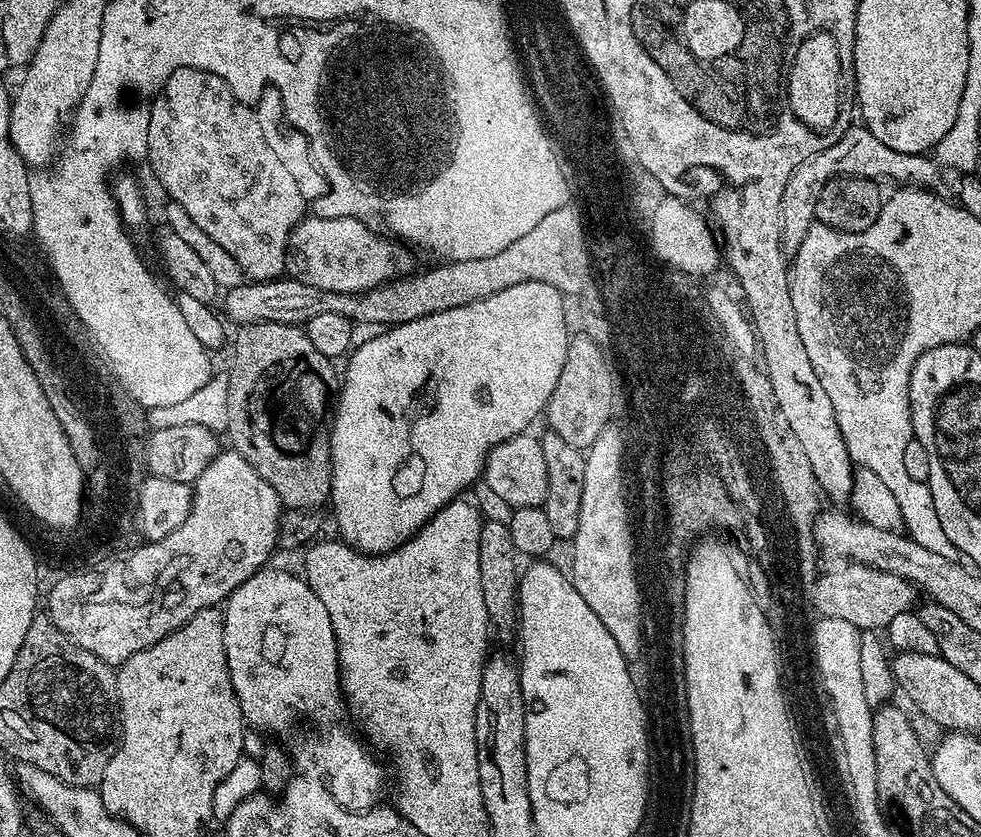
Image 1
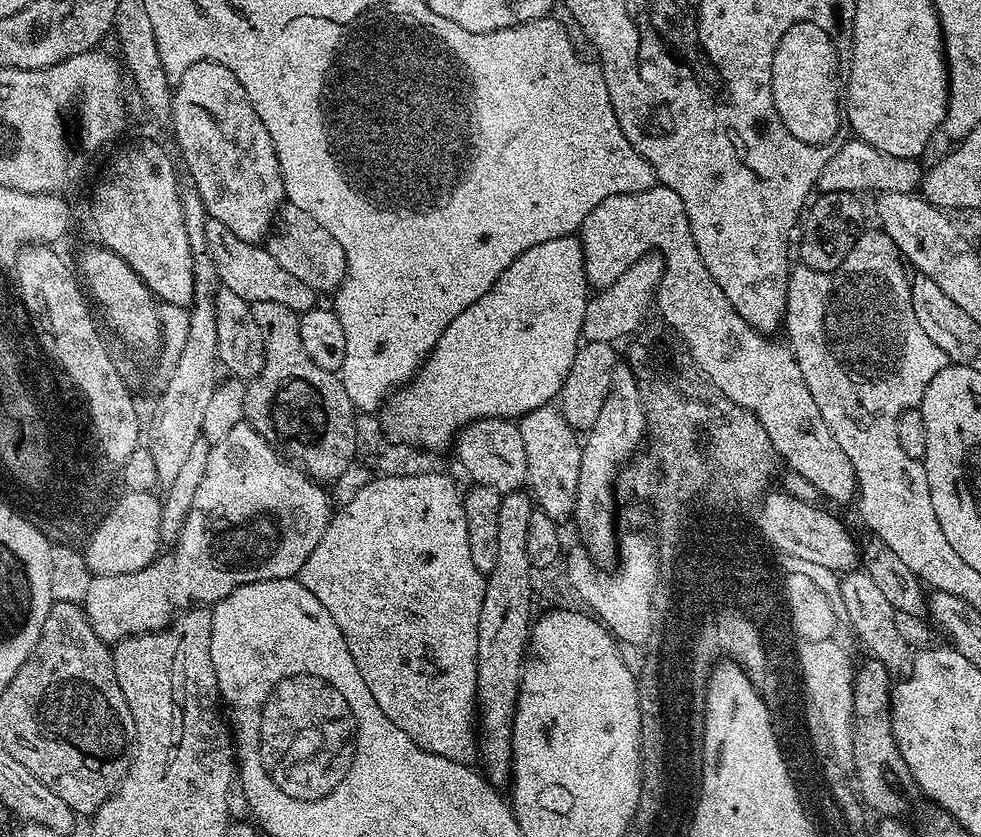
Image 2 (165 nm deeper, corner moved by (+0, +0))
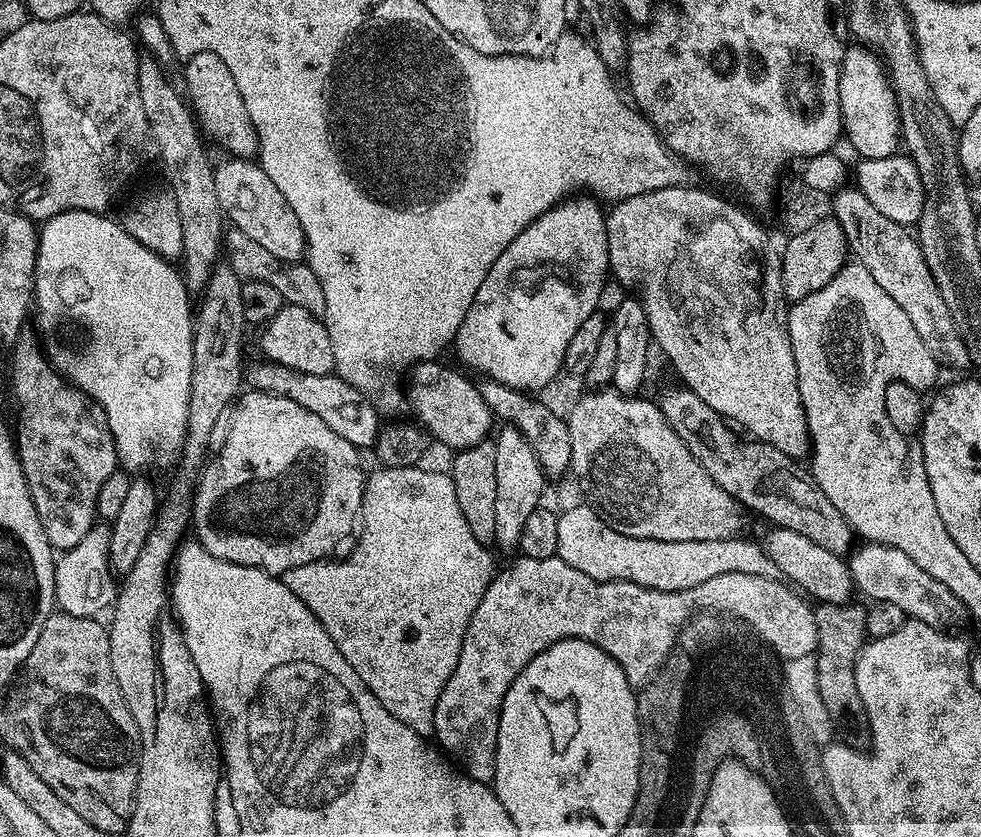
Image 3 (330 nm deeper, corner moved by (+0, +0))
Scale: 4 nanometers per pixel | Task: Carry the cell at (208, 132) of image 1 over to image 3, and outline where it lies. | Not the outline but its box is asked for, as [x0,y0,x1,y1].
[184,52,256,158]

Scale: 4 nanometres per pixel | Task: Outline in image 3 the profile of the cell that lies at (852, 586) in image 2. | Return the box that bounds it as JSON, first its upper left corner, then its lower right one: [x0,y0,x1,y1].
[764,527,854,604]

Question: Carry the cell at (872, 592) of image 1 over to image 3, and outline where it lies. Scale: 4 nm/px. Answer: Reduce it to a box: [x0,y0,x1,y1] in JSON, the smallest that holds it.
[432,555,818,785]

